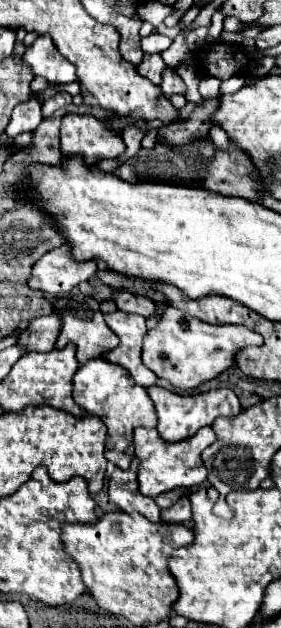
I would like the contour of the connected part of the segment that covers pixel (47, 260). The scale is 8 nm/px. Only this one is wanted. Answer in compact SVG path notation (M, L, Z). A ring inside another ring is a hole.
M61 245L45 253L31 271L27 285L51 297L71 293L79 283L89 281L97 273L95 261L79 263L71 257L69 245Z

